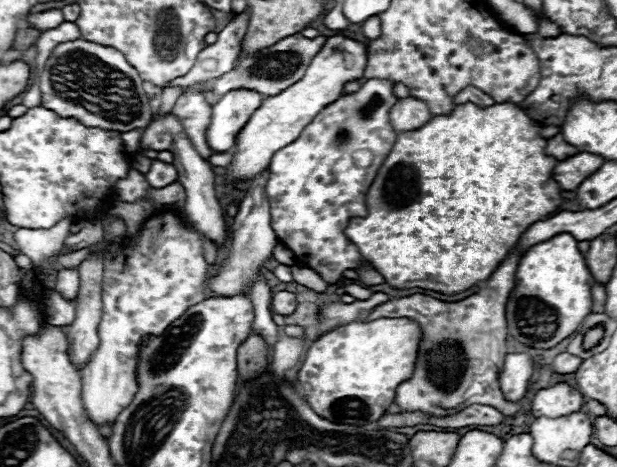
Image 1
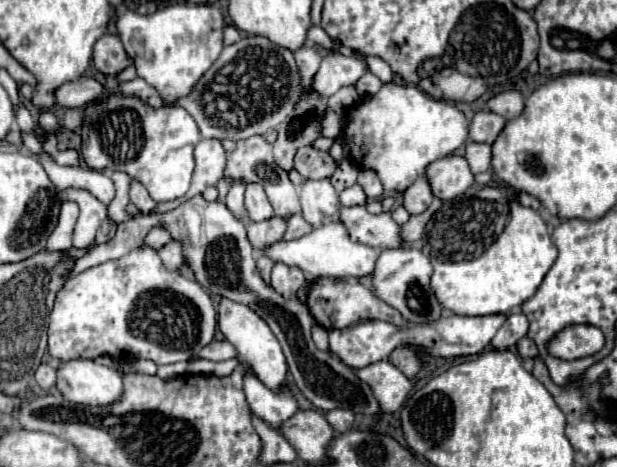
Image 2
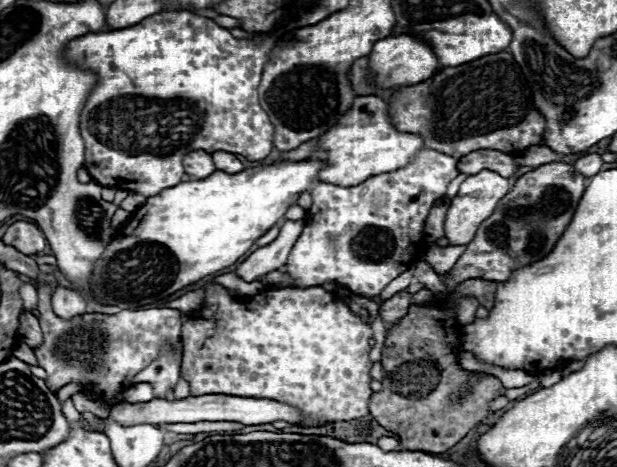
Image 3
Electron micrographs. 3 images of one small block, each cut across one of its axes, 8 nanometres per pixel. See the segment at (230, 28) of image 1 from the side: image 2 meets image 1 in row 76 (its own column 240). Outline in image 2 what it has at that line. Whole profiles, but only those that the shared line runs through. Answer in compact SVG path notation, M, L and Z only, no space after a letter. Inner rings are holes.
M236 182L228 196L226 196L226 206L230 210L234 210L234 214L238 214L238 218L246 218L246 210L244 210L244 186L242 182Z

